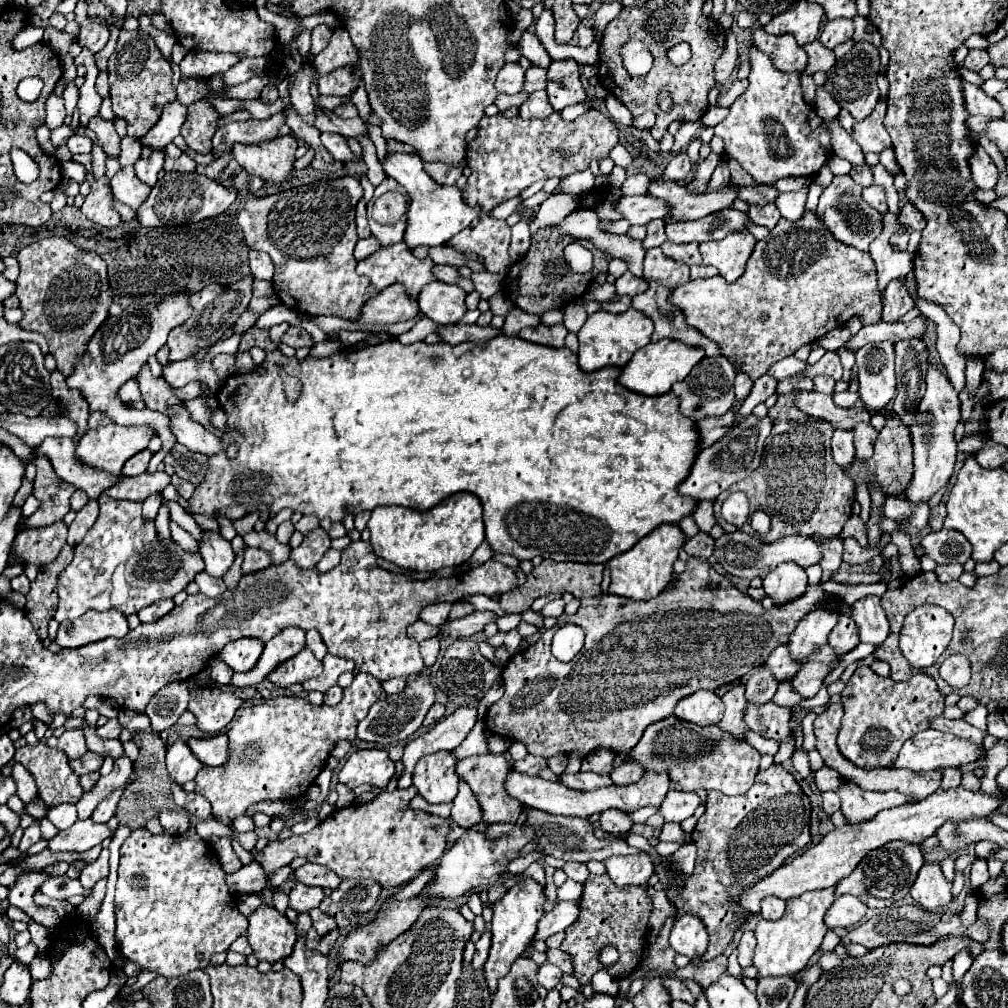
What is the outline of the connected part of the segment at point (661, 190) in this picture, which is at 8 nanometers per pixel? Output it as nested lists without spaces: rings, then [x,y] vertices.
[[[651,178],[651,186],[648,187],[647,194],[667,200],[667,208],[669,208],[667,218],[671,222],[703,218],[711,212],[729,208],[737,198],[735,188],[725,188],[721,192],[711,192],[711,194],[691,194],[687,186],[661,178]]]

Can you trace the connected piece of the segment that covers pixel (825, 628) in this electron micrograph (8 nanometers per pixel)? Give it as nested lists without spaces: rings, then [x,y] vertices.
[[[827,594],[811,612],[809,616],[803,616],[803,620],[797,624],[797,628],[791,634],[789,646],[791,656],[799,662],[805,662],[805,658],[813,652],[815,646],[825,644],[831,630],[839,622],[841,612],[837,610],[843,606],[843,598],[839,594]]]

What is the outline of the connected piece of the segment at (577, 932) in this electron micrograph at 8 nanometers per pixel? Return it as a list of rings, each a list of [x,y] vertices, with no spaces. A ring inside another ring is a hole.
[[[589,874],[585,880],[585,890],[581,894],[581,908],[579,908],[579,920],[571,924],[565,932],[565,940],[561,942],[561,950],[567,952],[575,966],[575,978],[581,984],[589,984],[591,976],[605,968],[599,960],[599,954],[605,946],[613,946],[619,952],[619,960],[607,968],[607,972],[613,978],[625,978],[629,976],[637,964],[643,958],[645,946],[647,946],[647,918],[653,910],[651,896],[647,894],[647,888],[635,886],[635,888],[617,888],[611,884],[611,878],[607,874]]]

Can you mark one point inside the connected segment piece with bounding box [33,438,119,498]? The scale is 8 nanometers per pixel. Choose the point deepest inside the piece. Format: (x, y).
(60, 451)

